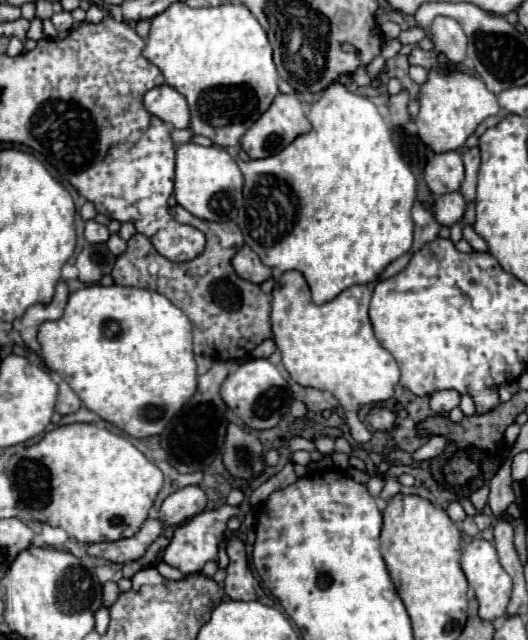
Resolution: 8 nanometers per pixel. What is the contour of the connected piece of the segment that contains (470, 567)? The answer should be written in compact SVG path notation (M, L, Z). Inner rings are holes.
M472 539L462 551L460 565L462 565L462 571L468 579L468 585L474 589L476 599L480 603L480 617L486 621L494 621L498 617L504 617L508 601L510 601L510 593L512 593L512 579L502 569L494 545L490 541L484 541L484 539Z

